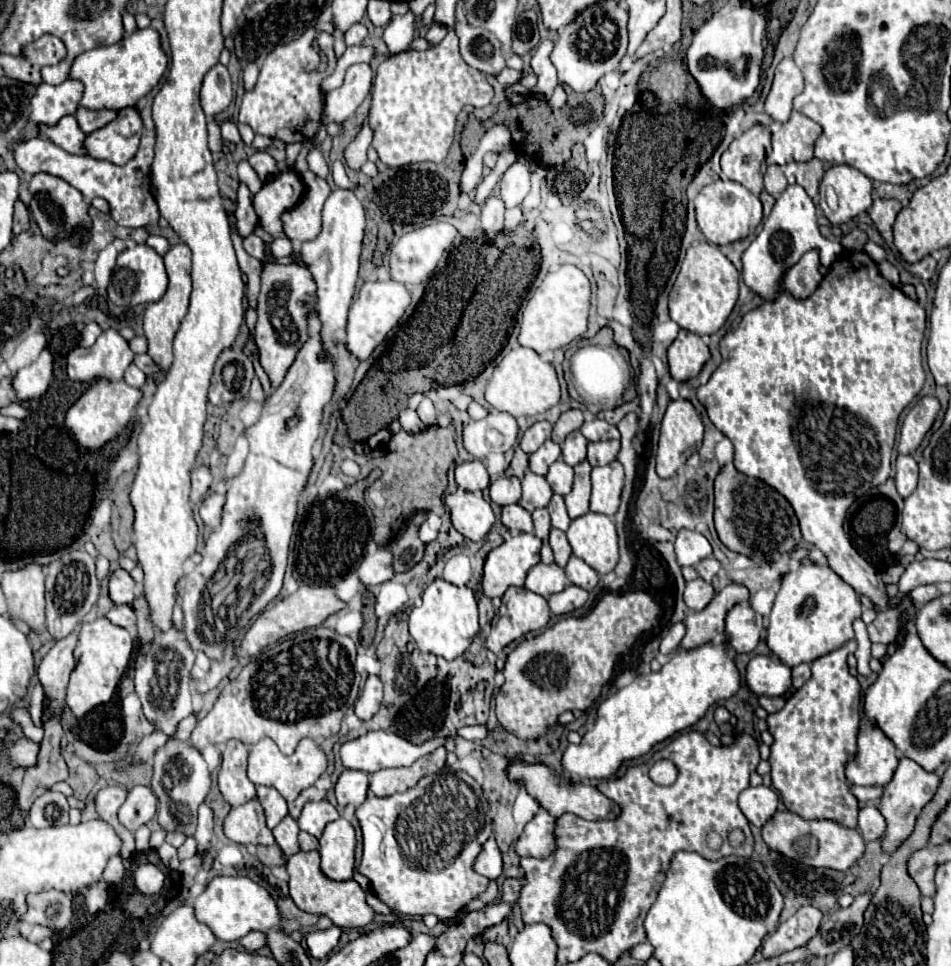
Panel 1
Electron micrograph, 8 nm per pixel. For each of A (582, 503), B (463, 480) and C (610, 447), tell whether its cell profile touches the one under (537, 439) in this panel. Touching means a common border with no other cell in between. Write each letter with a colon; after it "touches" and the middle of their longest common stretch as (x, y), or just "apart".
A: apart
B: apart
C: apart

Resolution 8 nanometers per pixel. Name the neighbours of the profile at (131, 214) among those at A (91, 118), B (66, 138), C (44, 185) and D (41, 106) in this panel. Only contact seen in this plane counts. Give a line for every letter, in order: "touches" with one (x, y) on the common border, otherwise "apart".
A: apart
B: touches (61, 146)
C: touches (63, 180)
D: touches (31, 138)

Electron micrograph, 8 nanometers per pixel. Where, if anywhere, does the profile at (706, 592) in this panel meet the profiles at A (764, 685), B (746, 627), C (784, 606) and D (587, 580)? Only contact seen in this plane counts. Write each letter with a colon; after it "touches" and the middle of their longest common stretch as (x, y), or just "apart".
A: apart
B: apart
C: apart
D: apart

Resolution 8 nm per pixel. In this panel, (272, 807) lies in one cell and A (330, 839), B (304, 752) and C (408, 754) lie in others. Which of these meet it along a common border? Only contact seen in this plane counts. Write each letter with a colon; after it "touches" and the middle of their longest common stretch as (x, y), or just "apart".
A: apart
B: touches (275, 789)
C: apart

